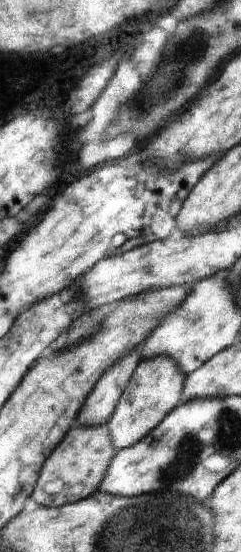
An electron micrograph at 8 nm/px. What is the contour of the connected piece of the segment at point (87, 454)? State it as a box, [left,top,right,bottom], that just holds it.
[33,424,119,508]

